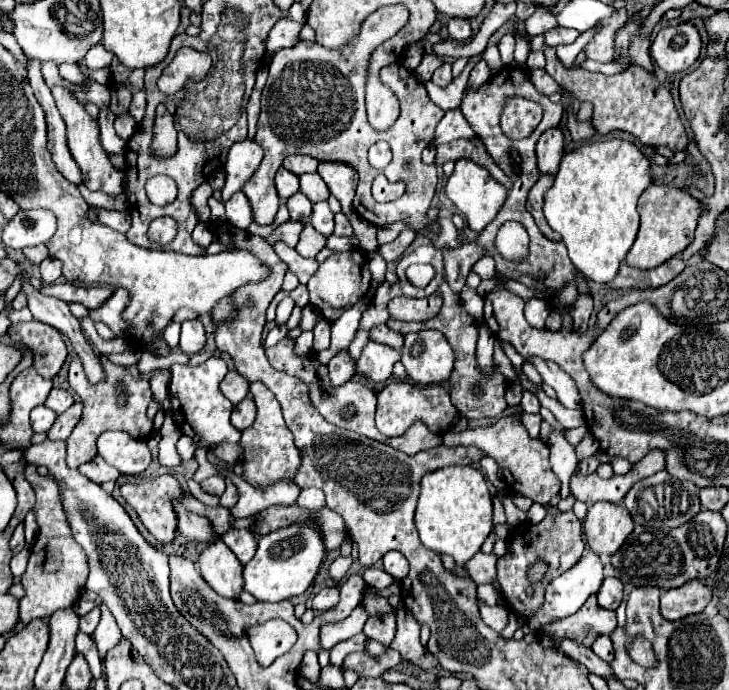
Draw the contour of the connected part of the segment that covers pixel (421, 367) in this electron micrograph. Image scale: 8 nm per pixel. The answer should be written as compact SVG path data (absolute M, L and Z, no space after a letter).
M418 331L404 335L402 365L418 385L442 383L454 367L454 351L440 331Z

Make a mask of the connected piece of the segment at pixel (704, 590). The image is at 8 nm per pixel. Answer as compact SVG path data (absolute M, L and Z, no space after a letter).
M694 579L684 587L662 593L660 615L668 621L678 621L692 613L702 613L710 601L712 601L710 589L702 581Z

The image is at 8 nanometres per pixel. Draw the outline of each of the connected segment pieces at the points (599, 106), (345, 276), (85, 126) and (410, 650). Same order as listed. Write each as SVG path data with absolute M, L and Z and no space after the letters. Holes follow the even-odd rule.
M556 59L548 63L548 73L568 91L576 95L578 101L594 103L592 125L600 135L608 135L612 131L626 131L640 139L642 145L666 145L672 151L686 151L688 135L680 121L680 115L674 107L670 91L656 79L656 75L646 69L634 65L624 73L606 77L602 73L590 73L586 69L564 69ZM556 67L554 71L550 69Z
M352 249L346 253L334 253L330 255L324 263L320 263L316 275L308 281L308 291L310 291L310 305L316 307L316 311L330 323L334 323L334 311L350 309L356 305L368 291L370 285L370 275L362 275L362 267L368 265L368 259L364 257L362 251Z
M54 85L52 87L52 95L56 99L58 111L62 115L62 119L66 121L66 131L68 131L68 147L72 157L76 159L78 167L84 173L84 185L92 191L106 191L110 195L118 195L124 191L124 173L116 171L116 167L110 163L108 153L102 149L100 145L100 127L98 121L94 117L88 115L86 107L72 95L70 89L62 87L62 85Z
M402 607L396 611L396 615L396 637L392 641L392 649L400 651L406 661L420 667L422 671L436 669L438 659L424 651L424 645L420 643L420 625L416 623L416 619L412 619L412 613Z

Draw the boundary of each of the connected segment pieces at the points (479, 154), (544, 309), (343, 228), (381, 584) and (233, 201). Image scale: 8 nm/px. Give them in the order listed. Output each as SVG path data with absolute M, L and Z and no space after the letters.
M458 139L458 141L450 141L450 143L442 143L436 145L436 161L435 164L442 166L446 161L458 161L458 159L470 159L474 163L480 163L482 167L486 167L492 177L502 183L506 189L512 187L512 181L504 175L504 171L490 159L490 155L486 153L484 145L480 139L468 141L468 139Z
M528 299L528 301L526 301L524 315L526 315L526 321L528 321L532 327L542 329L548 313L550 313L550 307L548 307L548 303L544 303L542 299Z
M336 213L336 229L334 229L334 235L344 235L344 237L350 237L354 231L352 231L352 225L348 221L348 217L344 217L342 213Z
M370 567L370 569L366 569L366 573L364 573L364 581L366 581L368 585L378 587L378 589L386 589L390 583L394 583L394 579L388 577L386 571L380 569L380 567Z
M242 191L232 195L230 201L226 203L226 217L228 217L228 223L240 229L248 229L248 225L252 223L252 209Z

